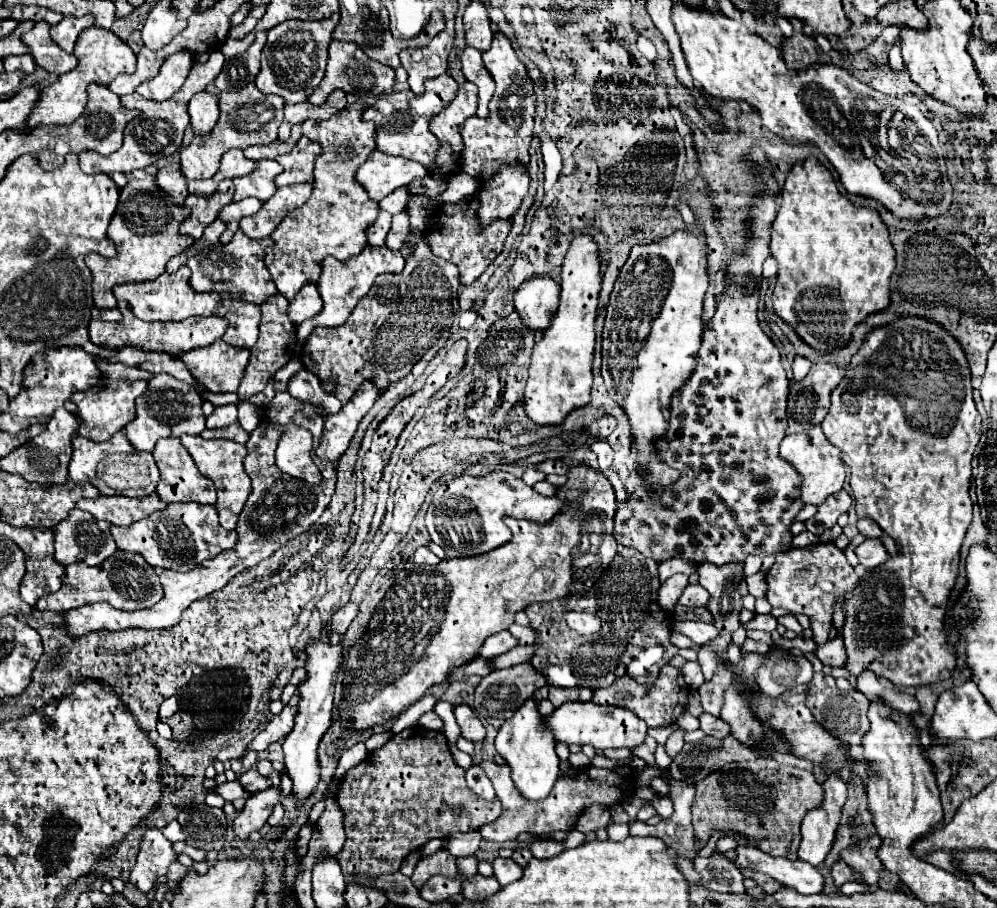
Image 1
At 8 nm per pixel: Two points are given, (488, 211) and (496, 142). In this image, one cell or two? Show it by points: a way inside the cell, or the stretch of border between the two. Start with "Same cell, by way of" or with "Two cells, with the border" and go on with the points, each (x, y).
Two cells, with the border (480, 184), (489, 182), (502, 170), (518, 168), (518, 166), (526, 169)

